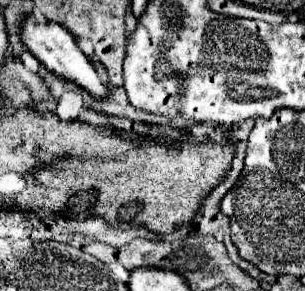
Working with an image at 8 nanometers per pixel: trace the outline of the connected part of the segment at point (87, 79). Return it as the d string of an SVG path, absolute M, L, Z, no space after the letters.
M28 17L22 21L20 25L20 35L22 35L22 43L34 53L34 57L56 77L70 81L78 87L82 87L86 93L90 93L94 99L106 99L110 95L108 87L102 83L102 79L98 77L94 65L90 63L90 59L80 51L74 35L70 35L62 25L58 23L44 23L38 25L34 17Z

